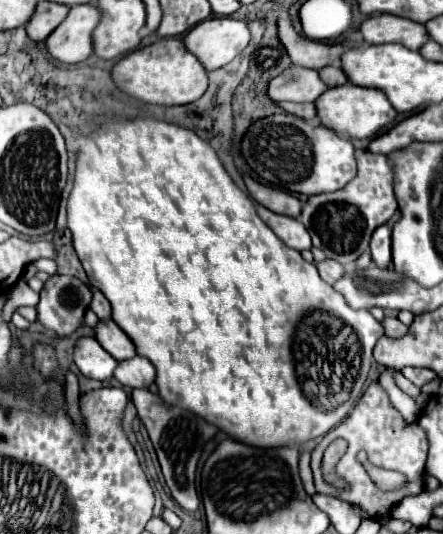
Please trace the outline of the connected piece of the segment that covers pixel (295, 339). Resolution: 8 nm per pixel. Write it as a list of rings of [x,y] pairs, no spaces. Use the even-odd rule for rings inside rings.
[[[132,119],[132,123],[108,123],[104,131],[88,135],[76,161],[76,179],[68,199],[68,229],[72,231],[74,249],[90,285],[104,291],[112,305],[114,323],[130,337],[136,353],[150,359],[156,367],[158,395],[164,403],[208,419],[210,425],[216,425],[240,443],[264,449],[300,445],[322,437],[342,423],[358,403],[372,365],[372,349],[380,335],[384,335],[382,325],[370,315],[370,311],[348,307],[346,299],[320,279],[314,263],[304,261],[296,249],[286,247],[274,235],[274,231],[256,215],[252,199],[234,185],[214,149],[194,131],[156,119]]]

